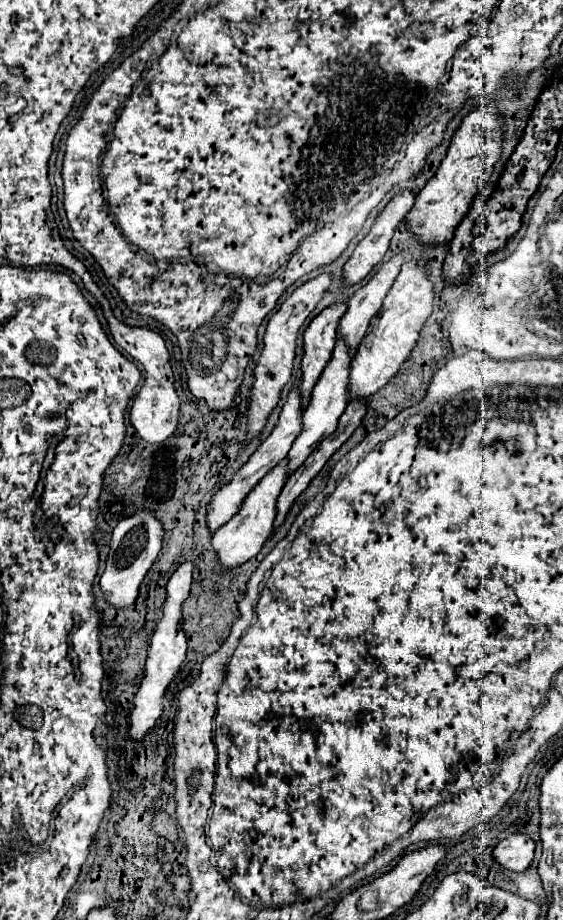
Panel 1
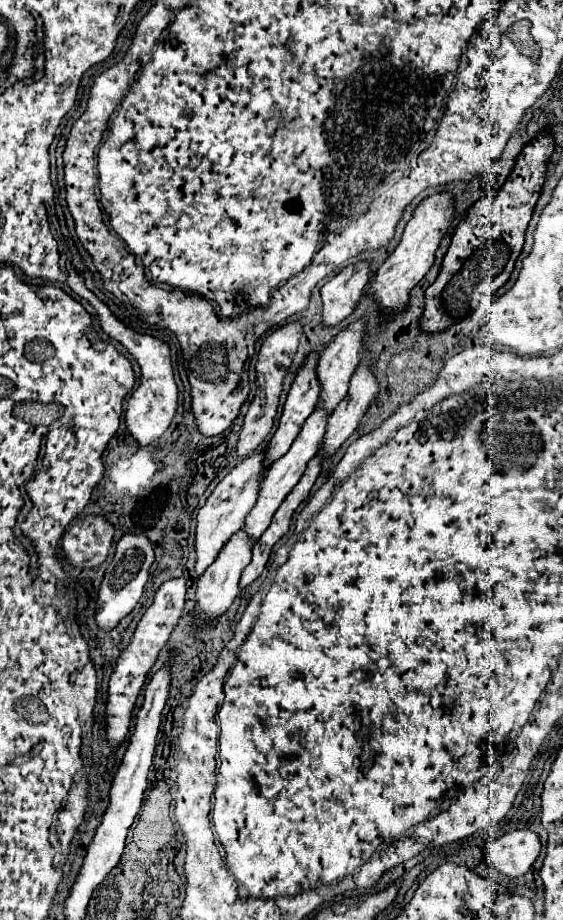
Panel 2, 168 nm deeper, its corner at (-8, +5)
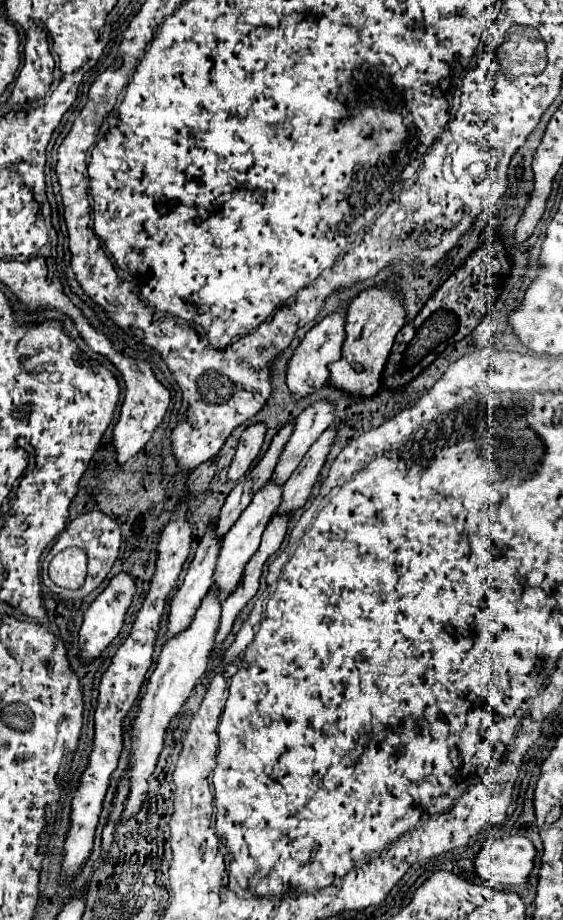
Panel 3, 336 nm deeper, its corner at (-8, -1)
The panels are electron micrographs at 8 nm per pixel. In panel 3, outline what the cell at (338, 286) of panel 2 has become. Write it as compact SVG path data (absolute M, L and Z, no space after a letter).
M336 312L328 318L324 318L322 322L318 322L302 340L302 344L296 348L290 364L288 364L288 388L292 392L292 398L298 402L306 396L310 396L312 392L320 390L326 380L328 380L328 364L340 358L340 350L342 350L342 342L344 342L344 314Z

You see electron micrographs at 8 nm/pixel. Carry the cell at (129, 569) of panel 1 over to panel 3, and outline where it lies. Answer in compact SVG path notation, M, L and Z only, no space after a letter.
M120 572L118 576L114 576L108 584L108 588L90 604L90 608L84 612L84 622L80 628L80 638L78 638L78 658L82 664L90 664L92 660L96 660L100 656L100 652L118 636L126 610L132 602L132 596L136 592L134 580L130 576L126 576L124 572Z

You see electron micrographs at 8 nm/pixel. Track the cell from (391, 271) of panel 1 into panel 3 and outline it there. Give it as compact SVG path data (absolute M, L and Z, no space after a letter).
M314 402L312 406L308 406L294 424L294 434L290 434L290 442L286 442L278 464L274 468L274 474L270 478L270 482L274 484L284 484L286 478L290 476L290 472L300 464L300 460L304 458L304 454L308 452L308 448L314 444L314 440L330 426L330 422L334 420L334 406L330 402Z

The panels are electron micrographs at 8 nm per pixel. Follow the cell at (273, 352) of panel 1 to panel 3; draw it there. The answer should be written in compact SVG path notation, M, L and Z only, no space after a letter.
M252 424L242 432L240 444L236 448L236 456L234 456L232 464L228 466L228 480L230 482L238 482L240 478L246 476L246 472L254 464L256 456L260 454L260 448L262 448L262 442L264 442L264 434L266 434L266 426L264 424Z

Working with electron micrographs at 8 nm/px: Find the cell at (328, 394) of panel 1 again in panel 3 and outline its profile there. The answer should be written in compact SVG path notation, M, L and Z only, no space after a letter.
M270 482L268 486L260 488L260 490L254 494L250 506L240 514L240 518L236 520L236 524L234 524L234 526L230 528L230 532L224 536L224 540L222 540L222 550L220 550L220 554L218 554L218 562L216 562L216 568L214 568L214 578L212 578L214 584L216 584L216 594L218 594L218 600L220 600L220 602L224 602L224 600L236 590L236 586L238 586L238 582L240 582L240 576L242 576L242 572L244 572L244 566L246 566L246 562L252 558L252 554L258 550L262 532L264 532L264 528L268 526L272 514L276 512L280 500L282 500L282 486L276 486L276 484Z

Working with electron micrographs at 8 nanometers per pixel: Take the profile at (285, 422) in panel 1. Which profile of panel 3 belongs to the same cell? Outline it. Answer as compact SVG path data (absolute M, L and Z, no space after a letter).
M210 526L200 540L198 552L192 564L188 566L182 586L178 588L178 592L170 602L164 642L182 634L182 630L190 626L194 614L198 612L198 606L202 604L202 598L208 594L212 586L212 574L218 560L218 552L220 552L220 540L214 534L214 526Z

